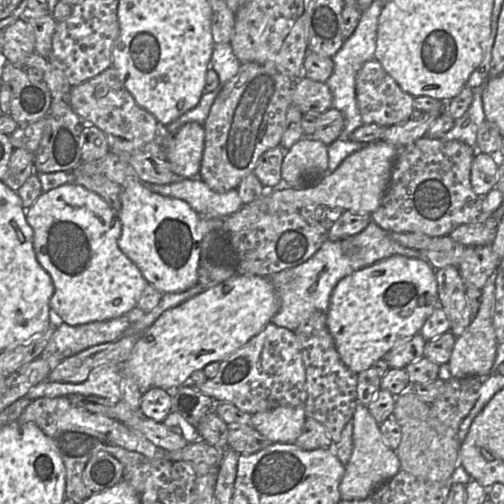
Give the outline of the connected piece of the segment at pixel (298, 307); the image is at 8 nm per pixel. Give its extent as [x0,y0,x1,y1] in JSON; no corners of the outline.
[262,219,420,332]

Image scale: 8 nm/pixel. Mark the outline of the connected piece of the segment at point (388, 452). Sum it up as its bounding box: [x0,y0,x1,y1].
[339,404,400,500]

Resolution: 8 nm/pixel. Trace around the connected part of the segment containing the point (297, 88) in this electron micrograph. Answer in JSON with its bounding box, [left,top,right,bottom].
[292,77,333,114]

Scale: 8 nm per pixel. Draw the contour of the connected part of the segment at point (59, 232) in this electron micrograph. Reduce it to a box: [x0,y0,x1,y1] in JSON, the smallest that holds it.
[26,183,148,326]

